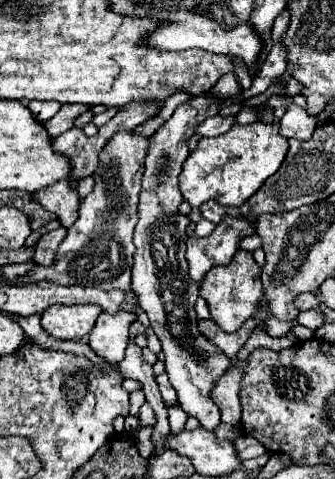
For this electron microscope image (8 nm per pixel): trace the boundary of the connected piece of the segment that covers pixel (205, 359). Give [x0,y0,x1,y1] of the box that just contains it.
[131,94,231,430]

